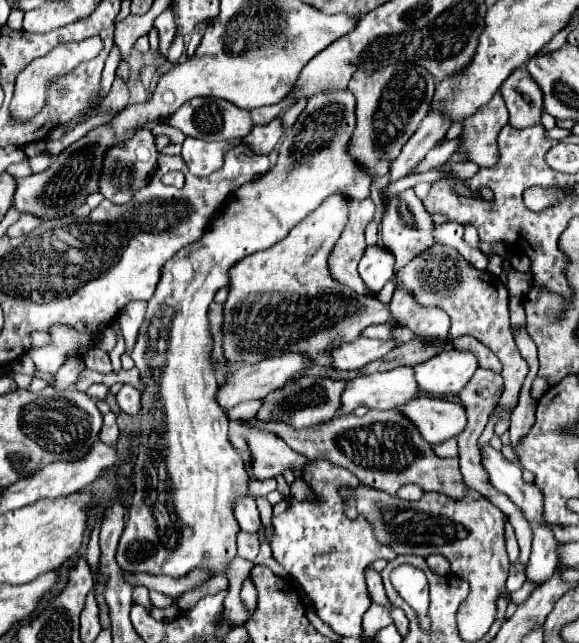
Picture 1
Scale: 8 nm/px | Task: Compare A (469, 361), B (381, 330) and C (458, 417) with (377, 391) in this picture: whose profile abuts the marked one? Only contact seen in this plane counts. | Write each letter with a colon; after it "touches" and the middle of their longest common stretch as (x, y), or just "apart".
A: touches (413, 378)
B: apart
C: touches (404, 402)

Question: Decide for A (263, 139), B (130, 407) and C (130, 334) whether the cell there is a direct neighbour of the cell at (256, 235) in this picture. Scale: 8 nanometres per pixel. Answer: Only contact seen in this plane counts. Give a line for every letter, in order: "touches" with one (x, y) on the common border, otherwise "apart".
A: touches (281, 138)
B: touches (139, 405)
C: touches (140, 327)

